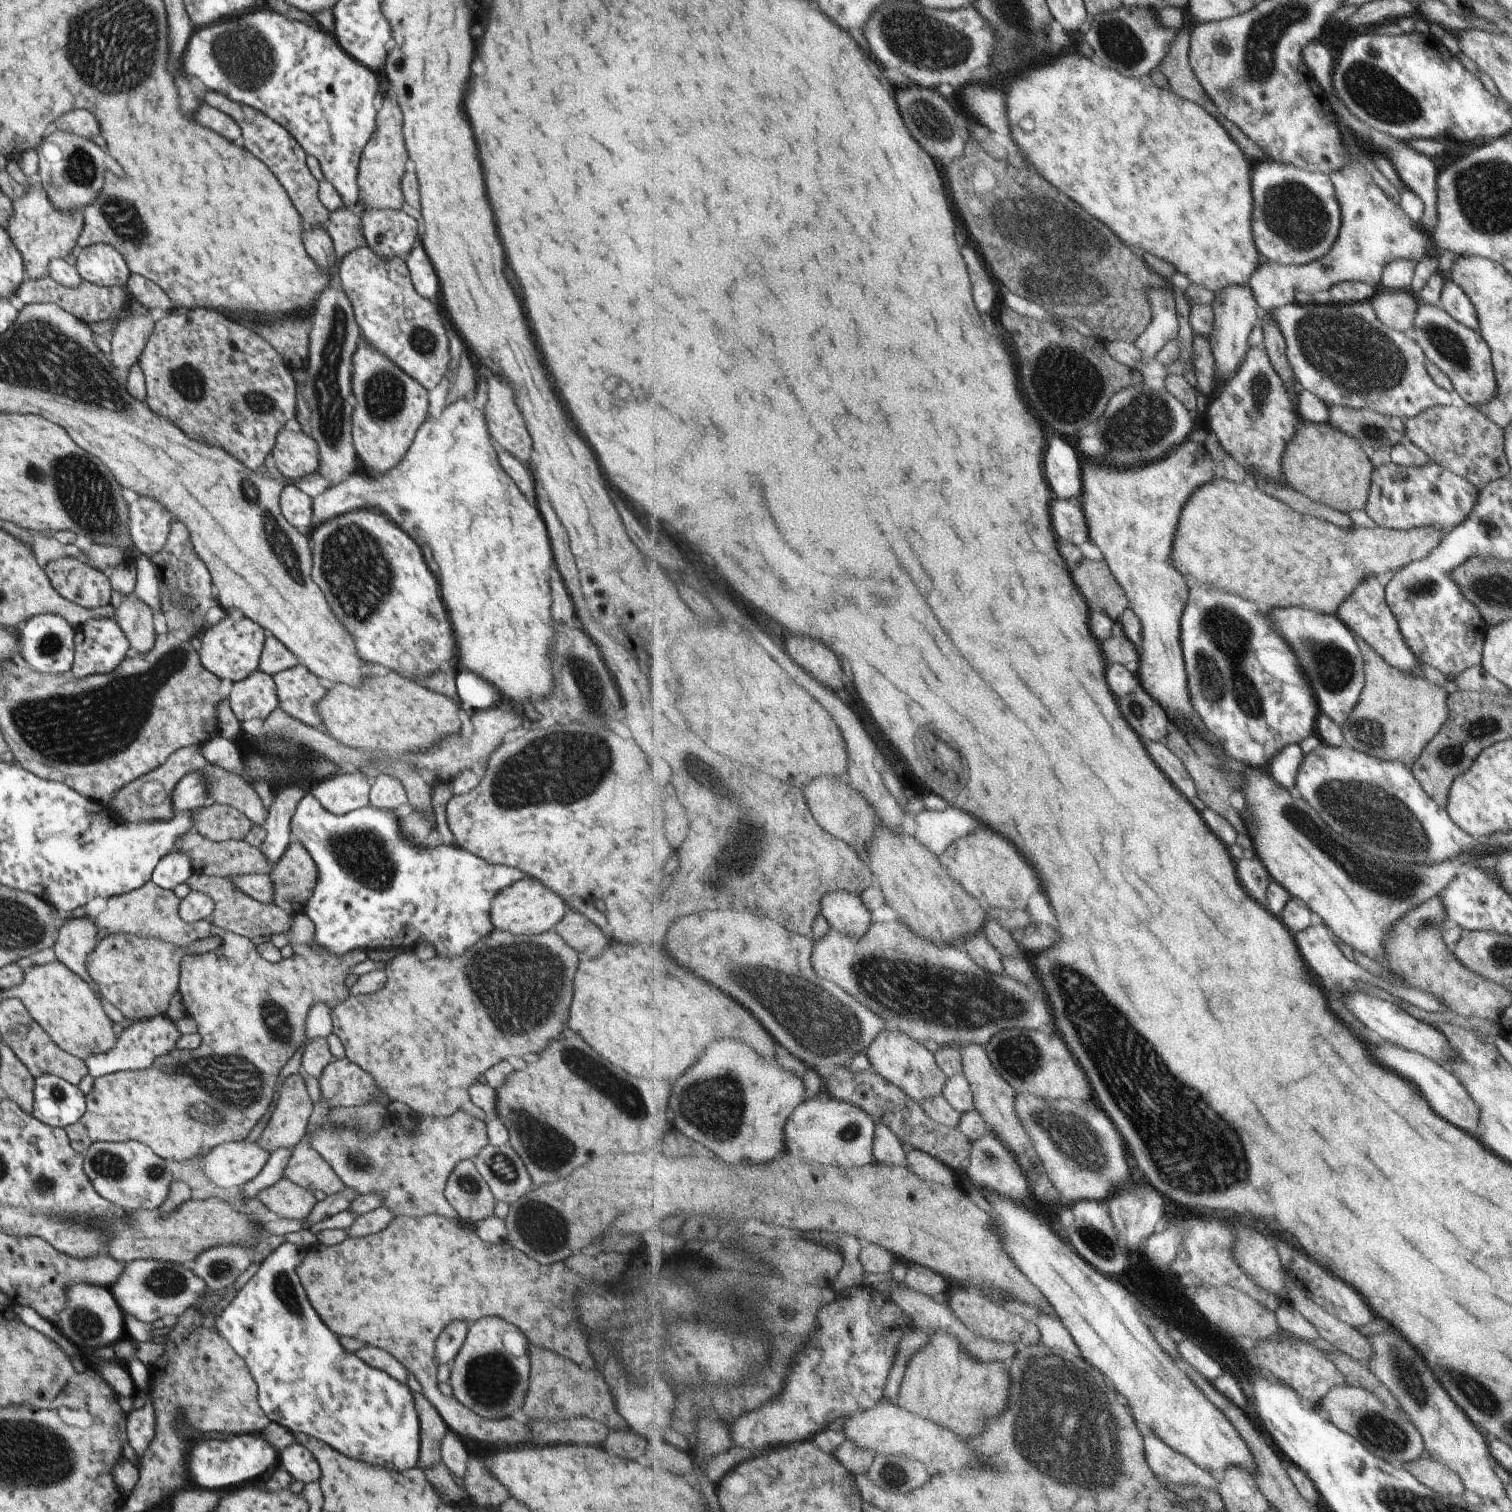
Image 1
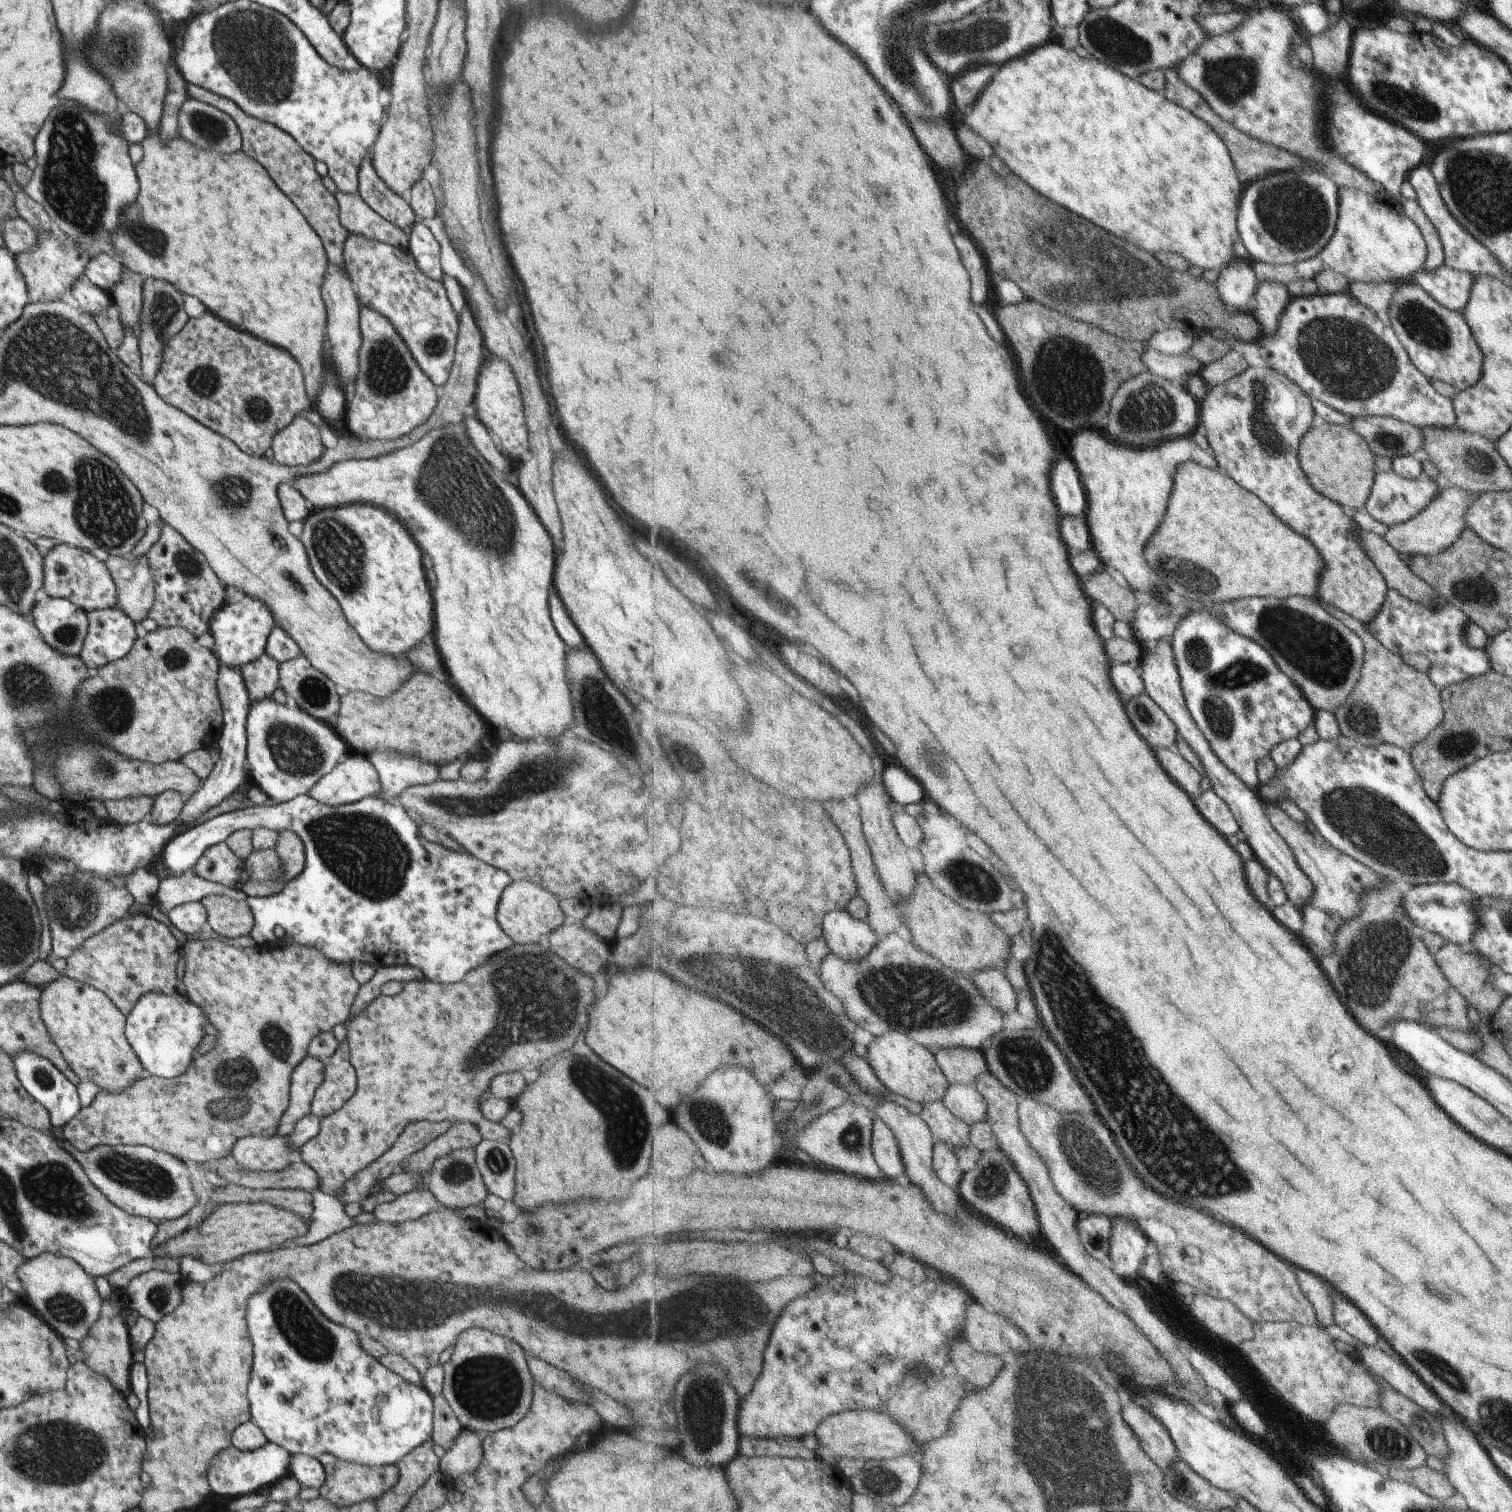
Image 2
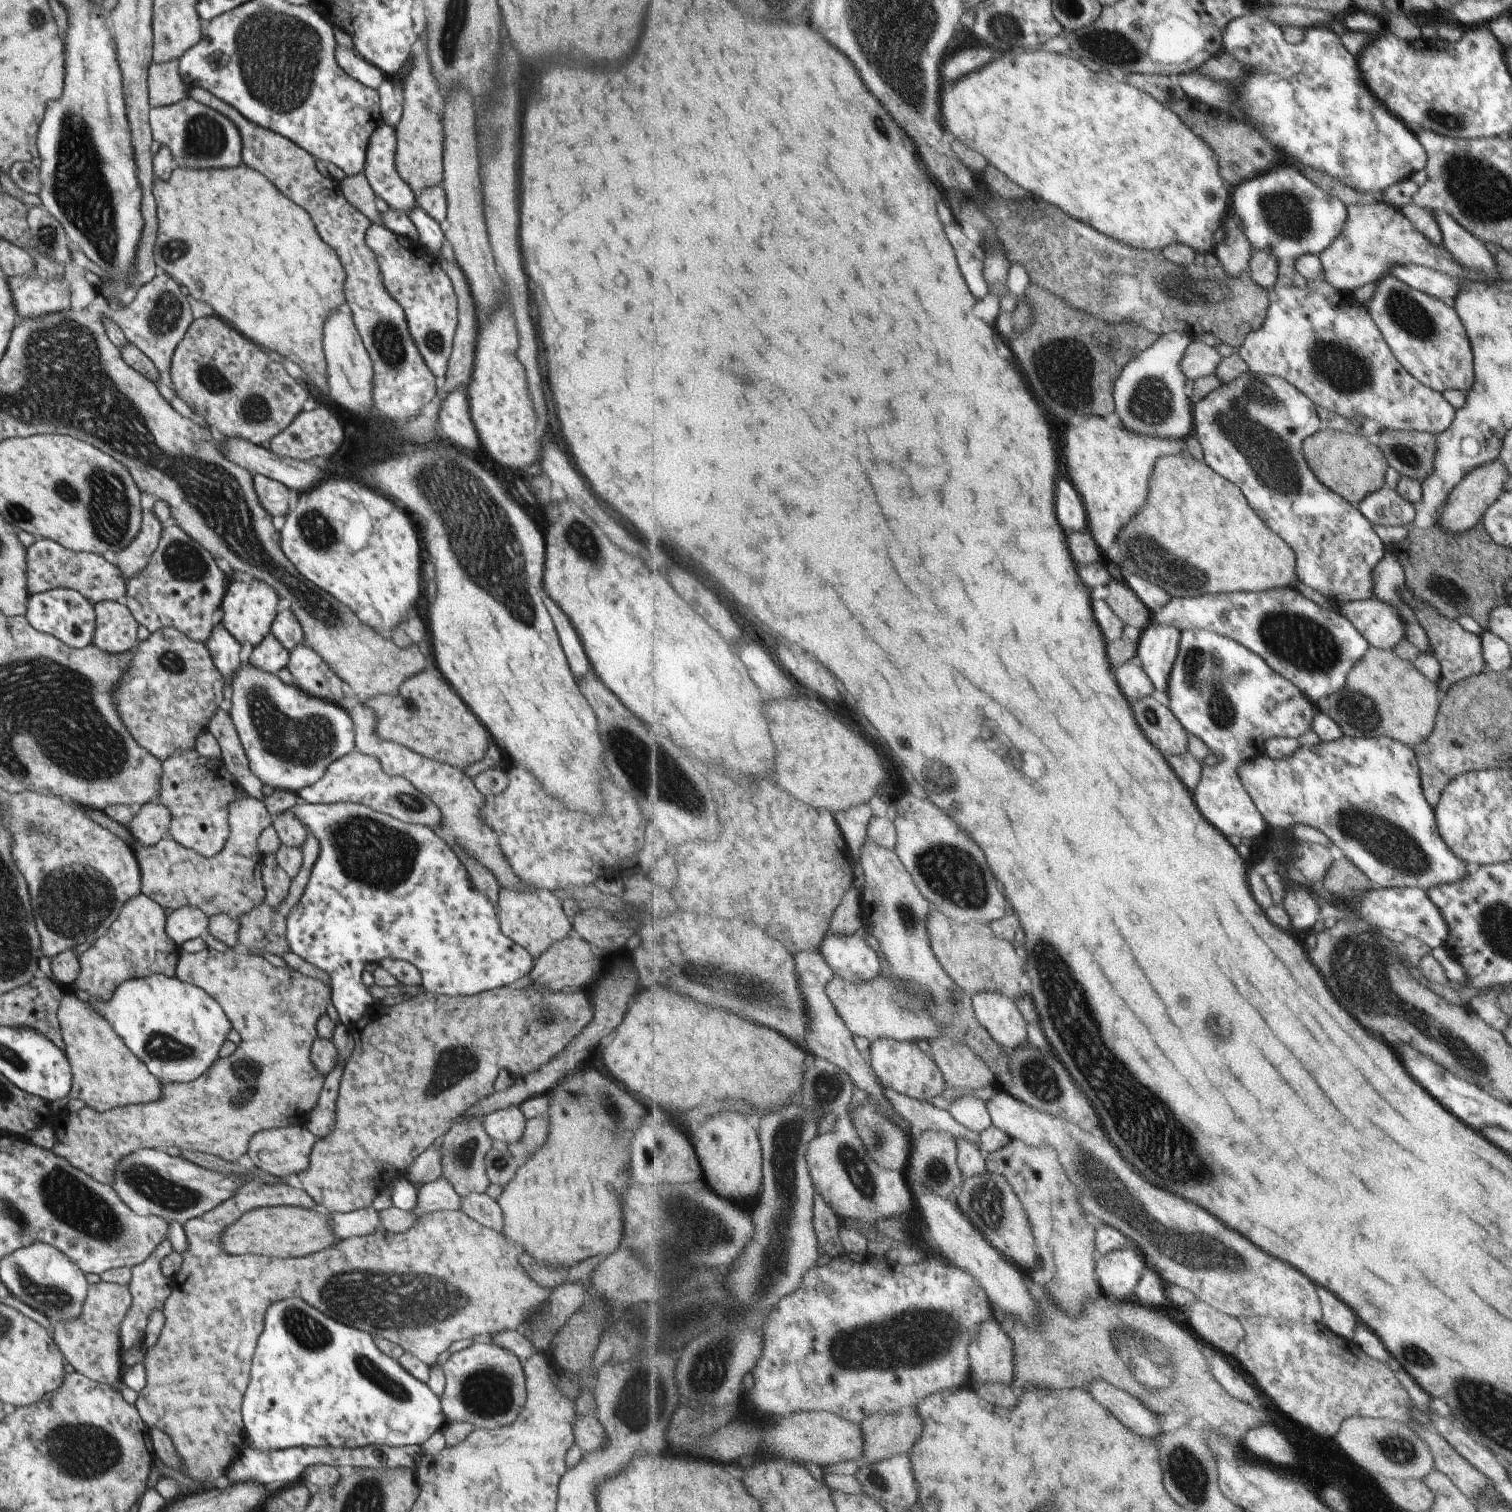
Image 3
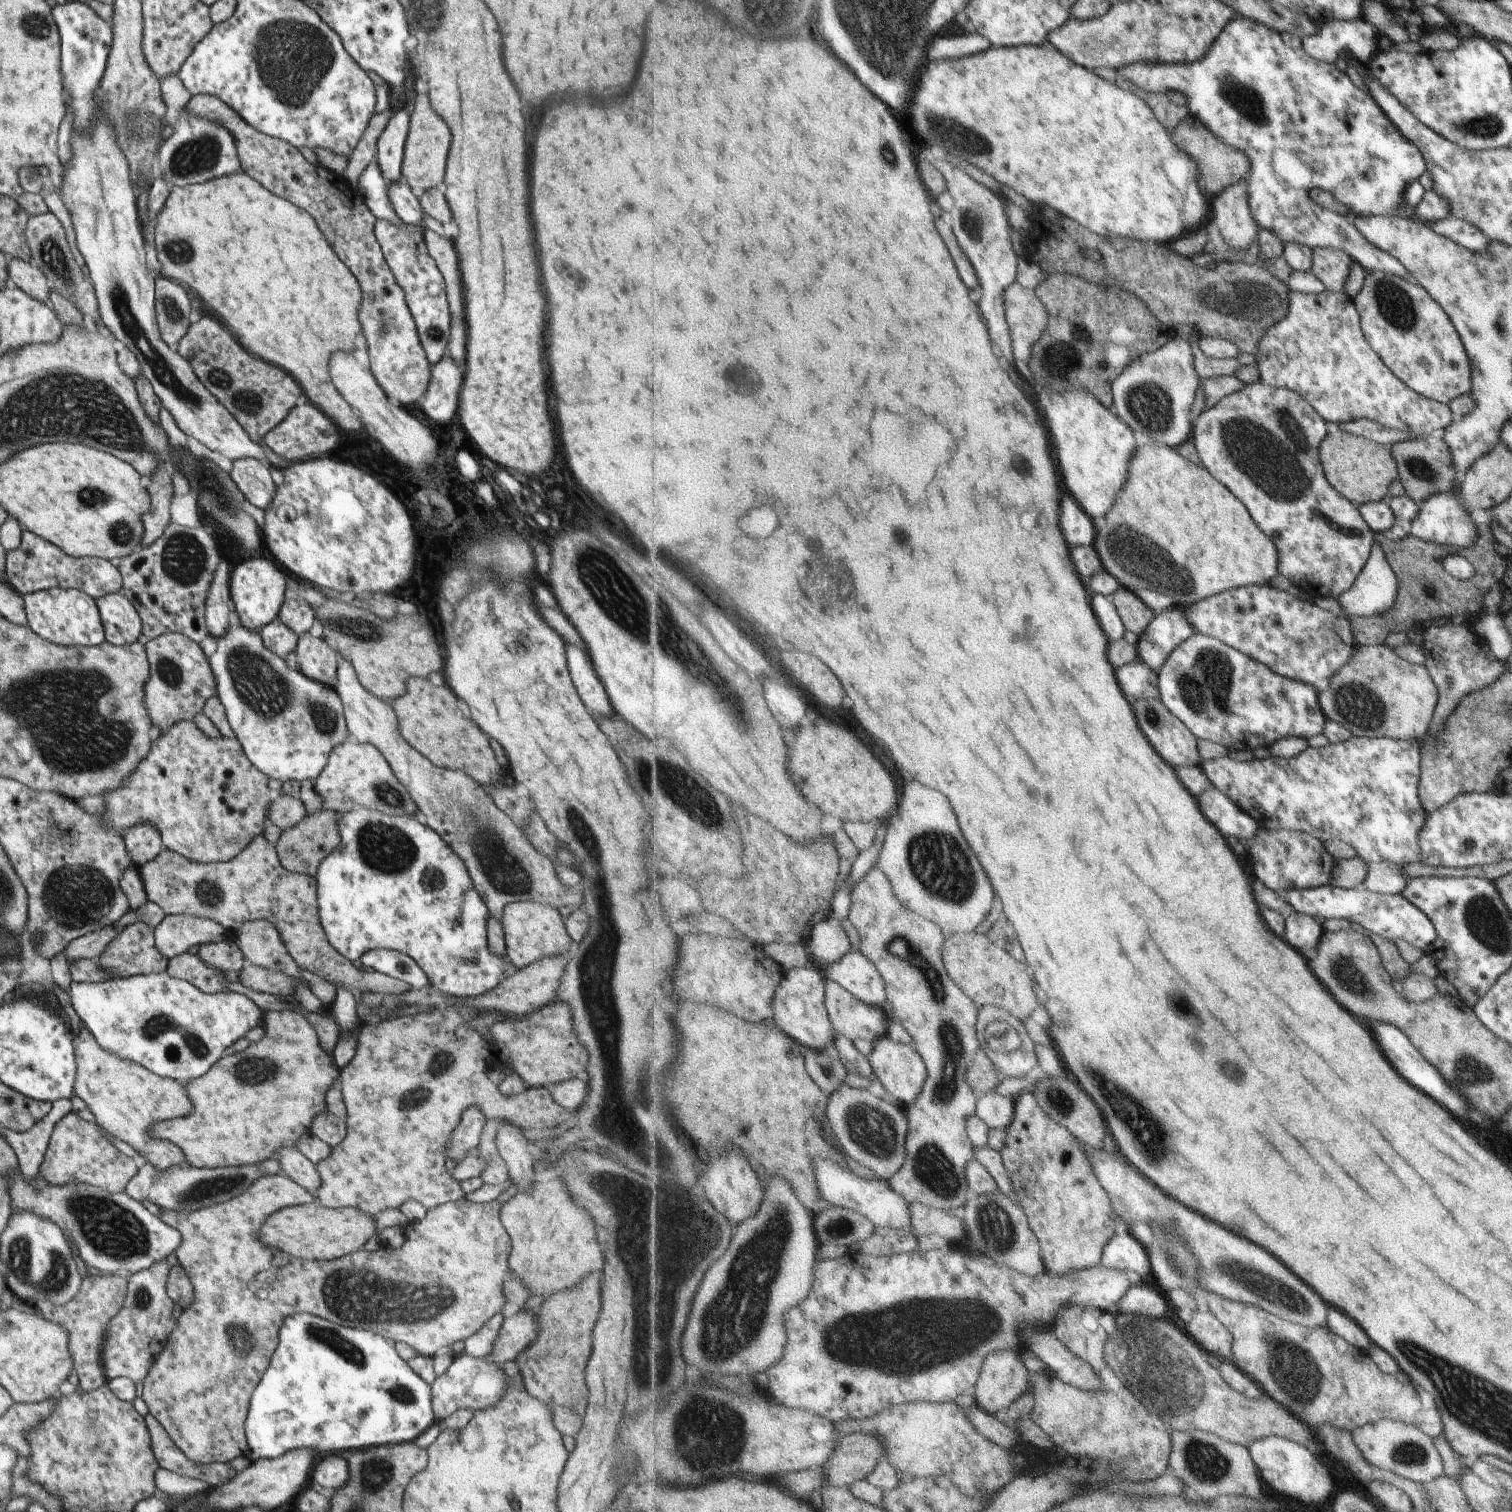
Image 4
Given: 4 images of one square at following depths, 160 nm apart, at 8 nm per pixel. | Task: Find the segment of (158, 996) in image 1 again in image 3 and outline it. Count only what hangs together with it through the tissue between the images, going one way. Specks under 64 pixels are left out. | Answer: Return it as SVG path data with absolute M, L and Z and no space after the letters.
M141 892L128 898L109 930L78 956L79 974L71 990L103 1000L110 997L119 983L129 979L155 973L175 977L180 948L164 933L166 915L165 910Z

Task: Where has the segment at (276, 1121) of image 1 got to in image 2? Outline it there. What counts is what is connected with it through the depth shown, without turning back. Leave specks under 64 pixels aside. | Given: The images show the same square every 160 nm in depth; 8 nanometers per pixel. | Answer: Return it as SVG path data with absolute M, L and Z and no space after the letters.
M306 1055L294 1066L290 1074L288 1105L281 1115L275 1135L288 1135L296 1122L310 1112L310 1100L314 1090L324 1077L324 1062Z

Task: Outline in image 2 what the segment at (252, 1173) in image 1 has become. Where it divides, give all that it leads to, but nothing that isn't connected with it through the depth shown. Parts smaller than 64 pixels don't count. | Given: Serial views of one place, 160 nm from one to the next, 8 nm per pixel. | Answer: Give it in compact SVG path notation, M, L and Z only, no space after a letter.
M244 1136L233 1143L229 1155L235 1164L250 1171L282 1171L299 1156L288 1145L286 1136Z

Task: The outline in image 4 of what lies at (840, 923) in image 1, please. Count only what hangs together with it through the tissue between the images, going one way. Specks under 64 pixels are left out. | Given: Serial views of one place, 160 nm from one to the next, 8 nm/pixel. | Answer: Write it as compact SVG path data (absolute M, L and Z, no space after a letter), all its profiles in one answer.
M861 951L850 952L846 957L827 968L829 982L840 984L863 1002L886 1009L888 994L879 969Z

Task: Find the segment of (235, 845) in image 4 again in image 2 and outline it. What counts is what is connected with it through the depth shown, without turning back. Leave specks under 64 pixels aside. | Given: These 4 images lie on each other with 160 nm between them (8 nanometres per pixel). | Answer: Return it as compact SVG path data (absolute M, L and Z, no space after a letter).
M218 842L206 848L200 855L192 870L203 880L229 886L239 891L240 886L249 880L243 868L243 862L237 858L225 842Z

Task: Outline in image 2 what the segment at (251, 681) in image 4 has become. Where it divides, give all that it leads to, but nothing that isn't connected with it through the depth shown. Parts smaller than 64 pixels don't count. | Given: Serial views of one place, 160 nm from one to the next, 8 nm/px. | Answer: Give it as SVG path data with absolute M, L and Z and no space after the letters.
M265 697L258 701L251 701L249 708L247 709L247 716L245 721L245 734L246 734L246 743L245 743L245 768L248 769L248 774L250 775L250 781L258 786L267 796L268 803L277 804L284 803L297 795L305 795L308 790L315 784L319 778L324 774L331 772L331 769L341 761L347 754L350 752L347 744L344 740L335 732L333 726L312 717L307 711L299 708L299 706L293 705L292 703L286 703L282 705L281 703L275 702L271 697Z

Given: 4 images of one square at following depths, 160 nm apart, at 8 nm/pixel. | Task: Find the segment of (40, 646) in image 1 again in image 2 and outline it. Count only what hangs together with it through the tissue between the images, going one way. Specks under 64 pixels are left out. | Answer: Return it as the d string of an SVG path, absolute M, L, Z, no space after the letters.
M48 597L45 601L36 602L30 610L29 619L35 625L40 637L58 653L67 657L78 655L86 635L88 625L86 613L66 598Z

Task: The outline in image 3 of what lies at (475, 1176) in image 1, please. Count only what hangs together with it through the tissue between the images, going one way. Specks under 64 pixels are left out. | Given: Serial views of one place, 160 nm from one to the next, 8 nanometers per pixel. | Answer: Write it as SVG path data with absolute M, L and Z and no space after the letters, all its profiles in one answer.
M475 1114L466 1119L453 1122L443 1135L439 1148L442 1154L442 1174L457 1192L464 1197L469 1193L483 1193L488 1187L488 1178L484 1169L485 1153L491 1148L491 1140L483 1130L485 1116Z

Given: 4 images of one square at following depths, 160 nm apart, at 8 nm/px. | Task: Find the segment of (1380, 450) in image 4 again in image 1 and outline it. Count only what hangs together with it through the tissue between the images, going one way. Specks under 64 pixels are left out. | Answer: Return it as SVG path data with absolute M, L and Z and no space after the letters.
M1301 421L1285 453L1283 470L1287 484L1312 500L1344 513L1364 510L1373 468L1357 440L1329 422Z

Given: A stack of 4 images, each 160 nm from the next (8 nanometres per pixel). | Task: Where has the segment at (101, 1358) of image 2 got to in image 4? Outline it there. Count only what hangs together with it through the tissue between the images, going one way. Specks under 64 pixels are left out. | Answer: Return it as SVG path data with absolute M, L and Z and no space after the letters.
M102 1273L97 1276L82 1277L79 1290L62 1305L43 1303L37 1306L42 1316L60 1324L69 1337L68 1351L72 1358L73 1370L78 1376L76 1390L89 1392L105 1384L100 1364L100 1344L104 1341L104 1330L121 1308L126 1297L126 1275L120 1273Z

